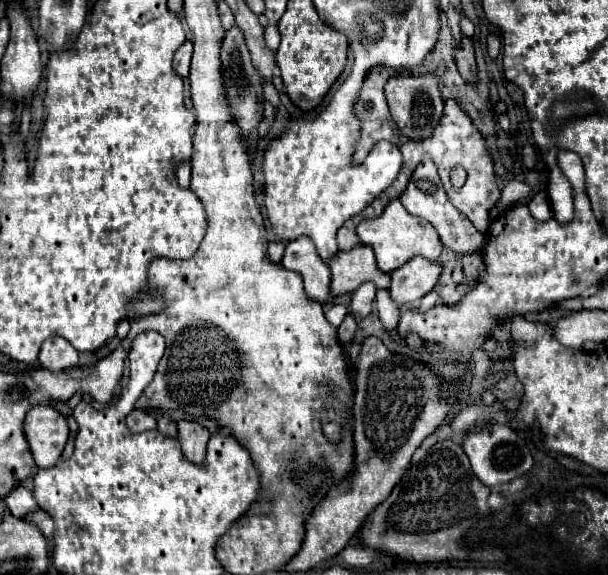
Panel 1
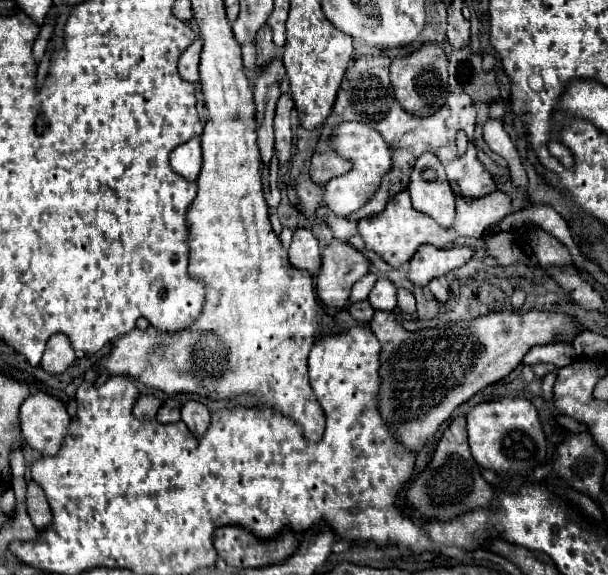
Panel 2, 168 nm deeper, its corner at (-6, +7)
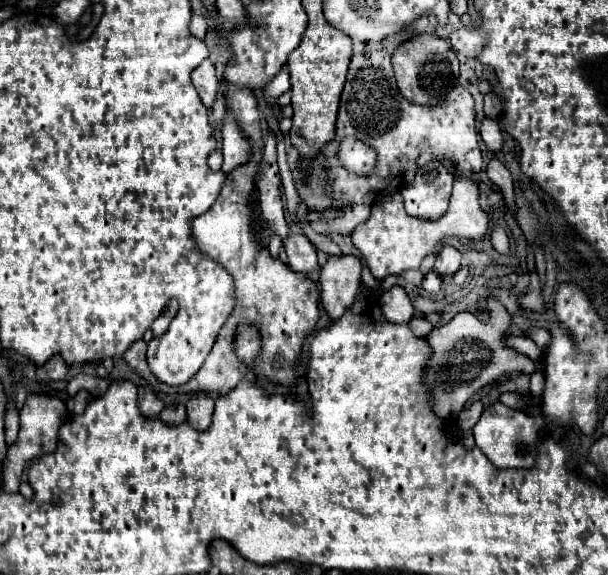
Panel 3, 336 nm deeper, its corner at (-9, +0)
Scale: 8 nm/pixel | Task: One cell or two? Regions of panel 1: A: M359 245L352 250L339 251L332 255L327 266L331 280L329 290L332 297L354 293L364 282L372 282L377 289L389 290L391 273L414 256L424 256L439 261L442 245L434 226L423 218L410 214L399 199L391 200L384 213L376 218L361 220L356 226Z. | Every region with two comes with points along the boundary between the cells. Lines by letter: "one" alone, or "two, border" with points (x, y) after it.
A: two, border (359, 243), (366, 245), (372, 251), (377, 266), (390, 275)

